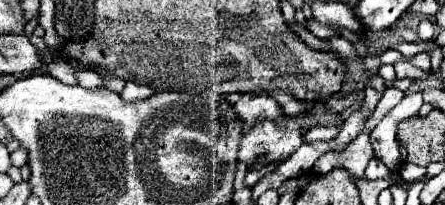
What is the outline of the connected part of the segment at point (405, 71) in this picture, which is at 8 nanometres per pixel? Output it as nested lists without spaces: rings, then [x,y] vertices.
[[[404,59],[404,61],[398,61],[398,63],[394,65],[394,69],[396,69],[396,77],[398,77],[398,79],[404,79],[404,77],[424,79],[424,77],[428,77],[428,71],[422,71],[422,69],[410,65],[410,61],[406,61],[406,59]]]

